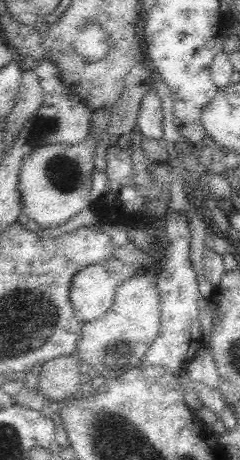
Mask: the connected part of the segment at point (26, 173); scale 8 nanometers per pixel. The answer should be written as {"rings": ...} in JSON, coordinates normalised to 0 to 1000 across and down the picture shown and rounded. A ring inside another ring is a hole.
{"rings":[[[367,293],[346,309],[304,317],[196,313],[133,326],[100,346],[71,404],[88,420],[92,459],[121,478],[146,478],[167,500],[246,491],[392,446],[375,426],[383,374],[400,367],[400,313],[388,307]]]}

